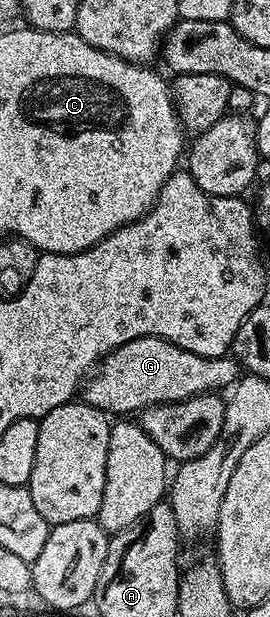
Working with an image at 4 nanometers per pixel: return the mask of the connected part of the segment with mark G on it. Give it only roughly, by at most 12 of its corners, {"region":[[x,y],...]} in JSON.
{"region":[[142,336],[100,359],[82,403],[123,418],[230,389],[241,365]]}

